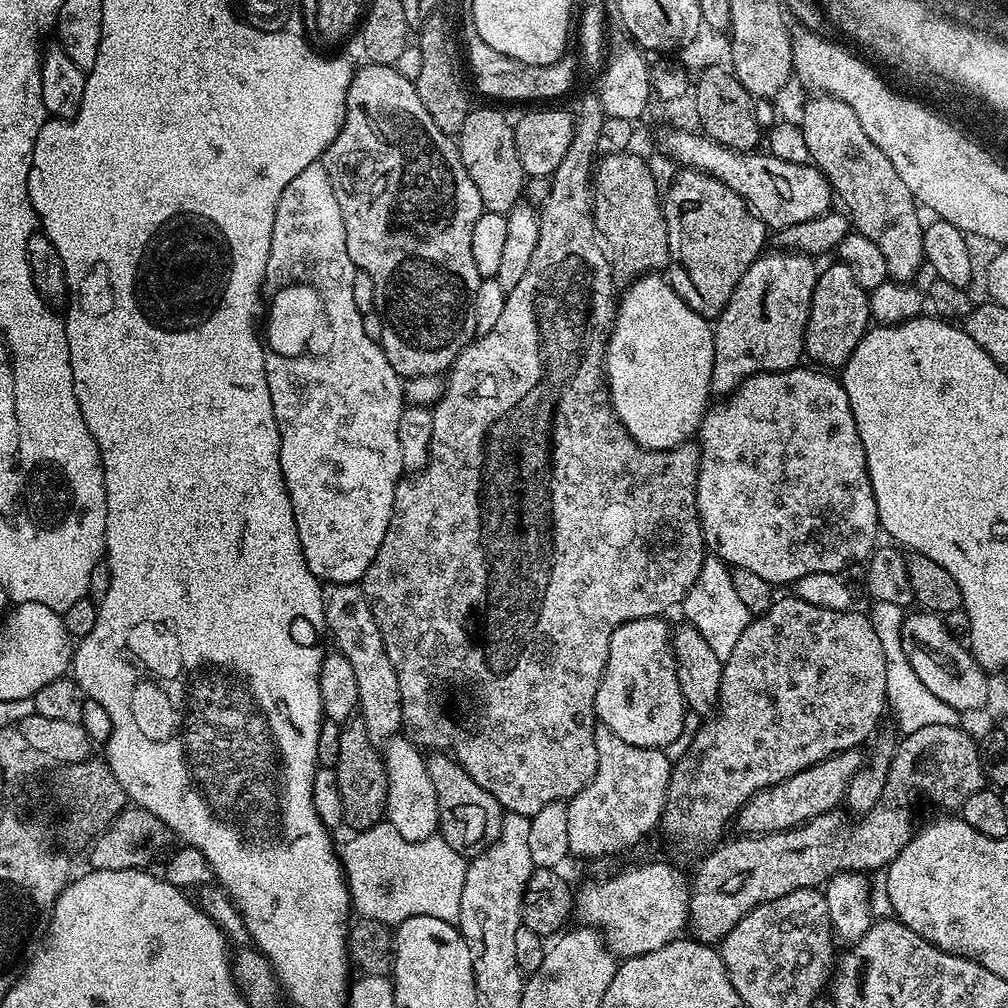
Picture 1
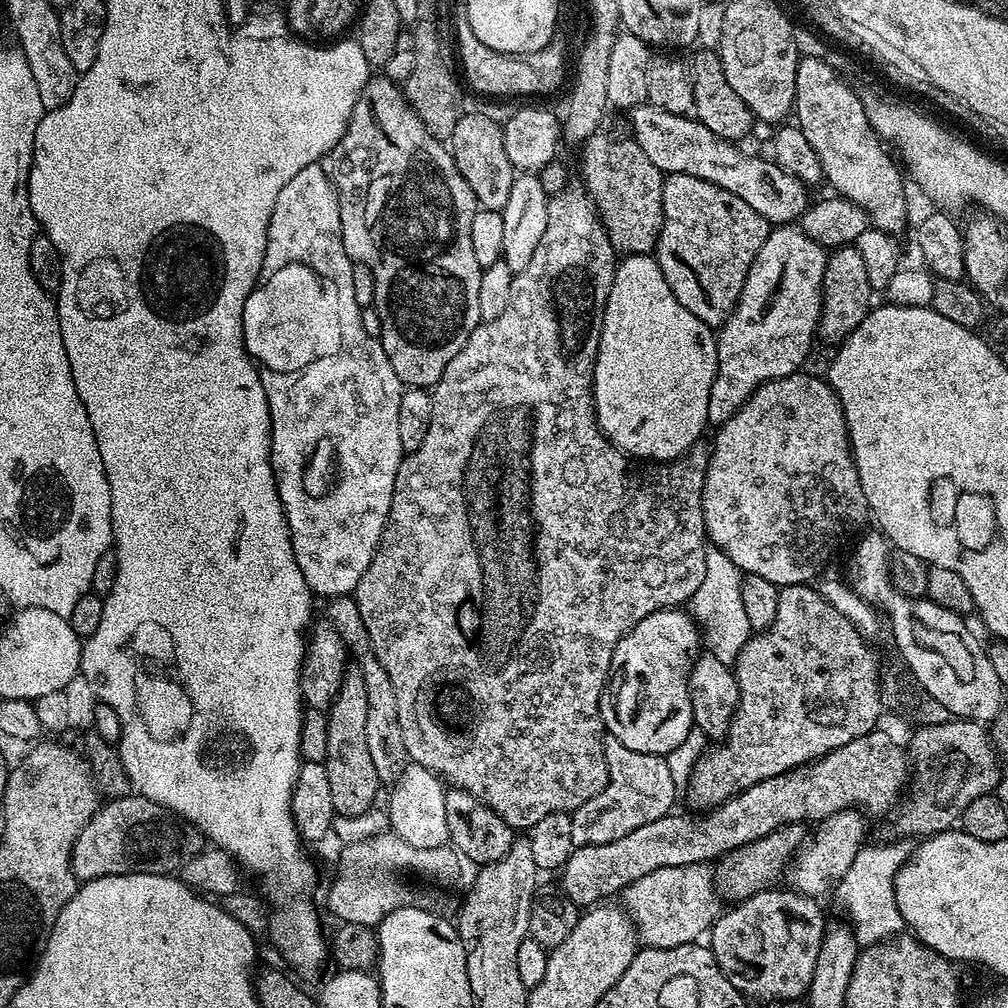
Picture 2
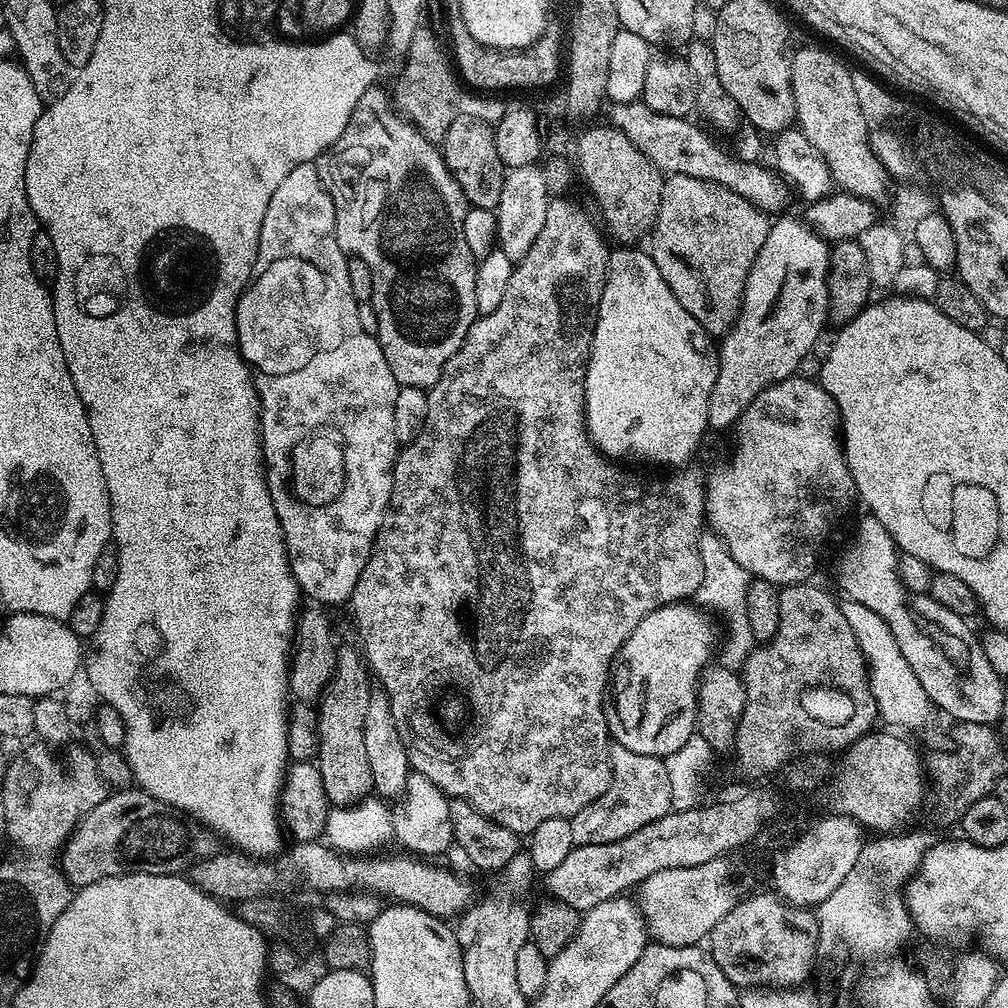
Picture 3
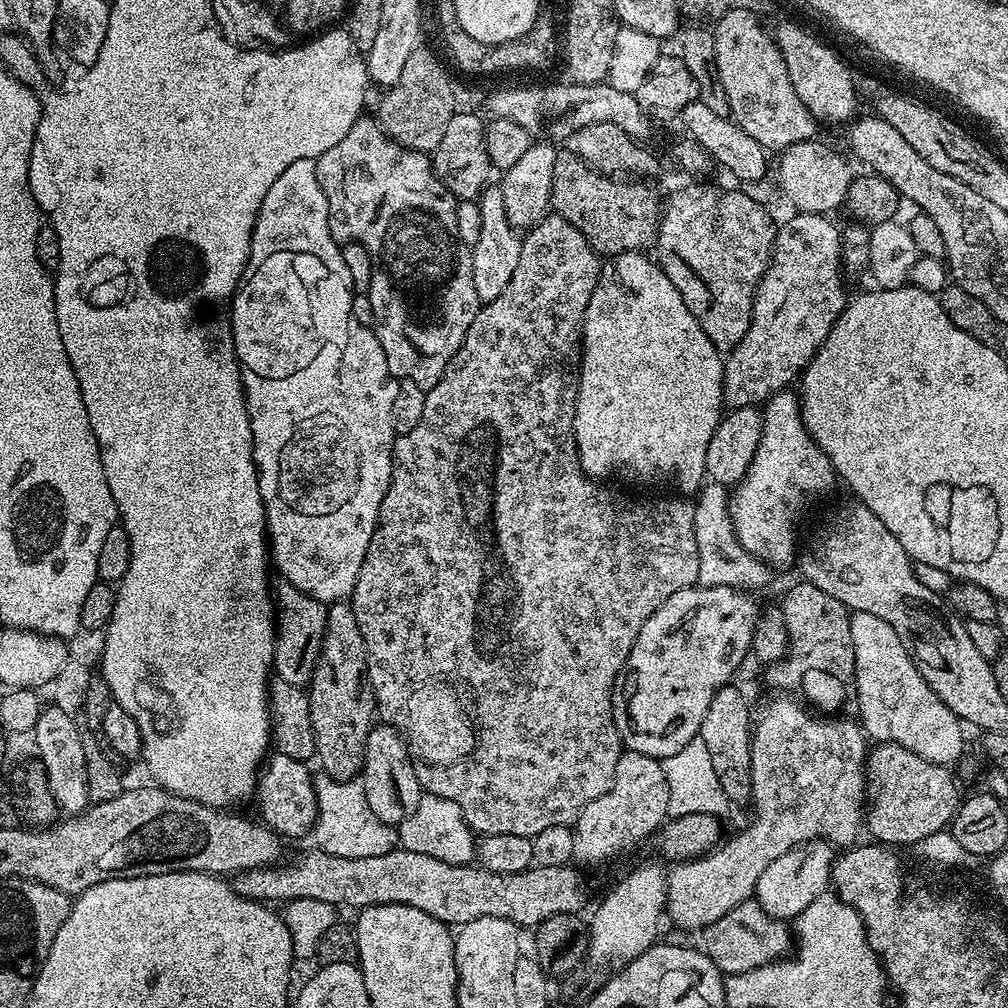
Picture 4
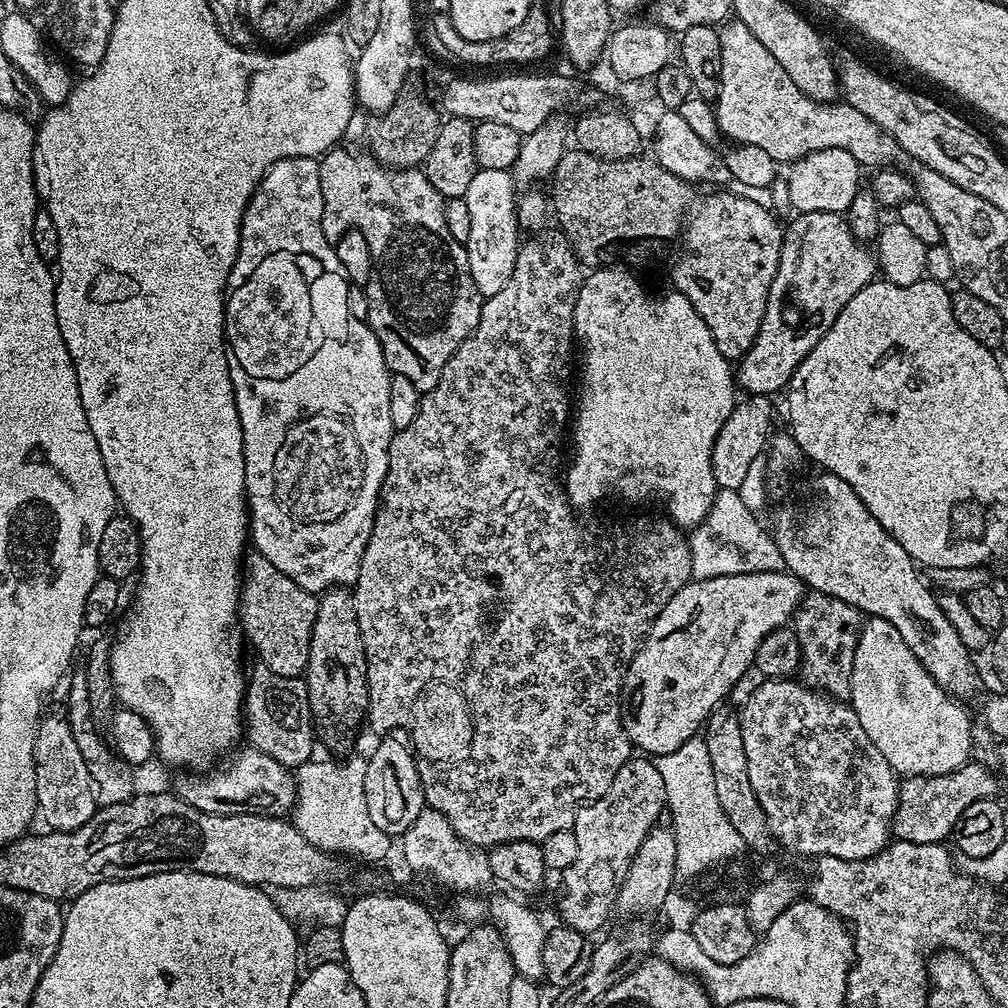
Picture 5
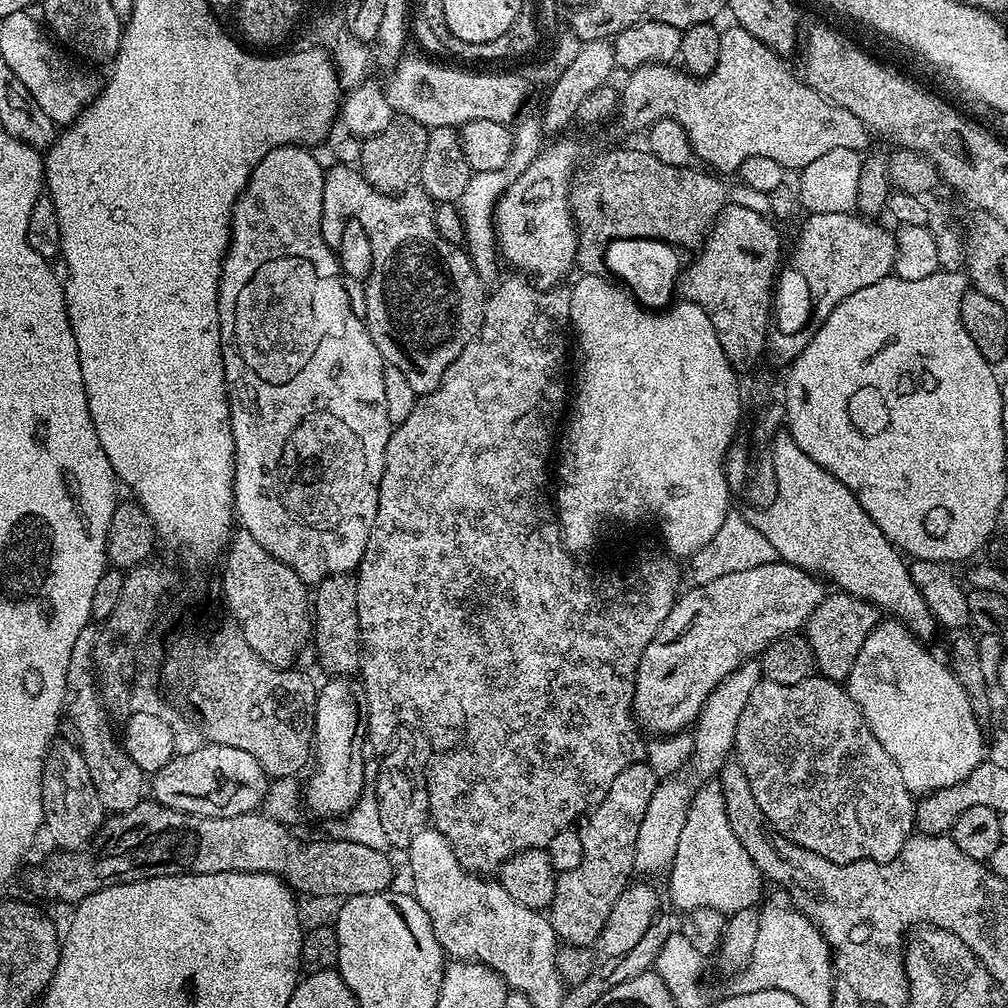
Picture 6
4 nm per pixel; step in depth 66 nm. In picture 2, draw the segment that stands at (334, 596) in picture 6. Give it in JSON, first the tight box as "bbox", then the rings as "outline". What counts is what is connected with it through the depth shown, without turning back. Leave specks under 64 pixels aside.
{"bbox":[326,670,382,817],"outline":[[[349,670],[344,674],[344,681],[336,695],[336,701],[327,709],[328,725],[326,726],[326,775],[330,778],[330,795],[334,797],[334,810],[337,817],[360,815],[374,808],[376,795],[382,791],[378,770],[374,770],[374,761],[366,743],[366,682],[358,670]]]}

